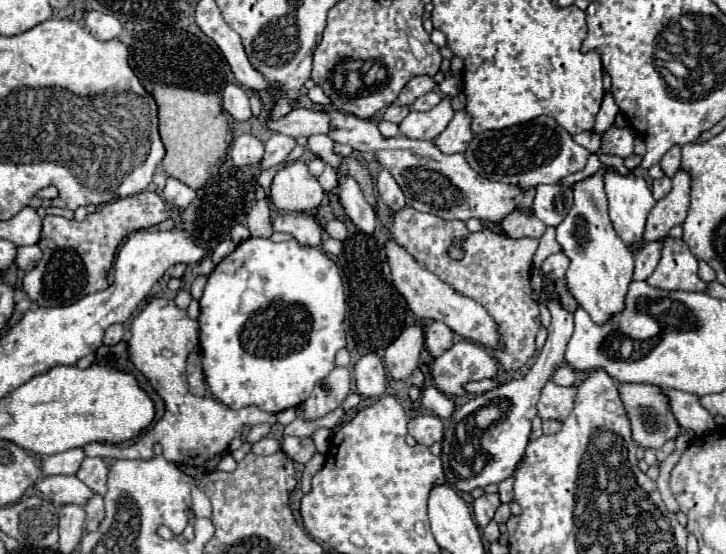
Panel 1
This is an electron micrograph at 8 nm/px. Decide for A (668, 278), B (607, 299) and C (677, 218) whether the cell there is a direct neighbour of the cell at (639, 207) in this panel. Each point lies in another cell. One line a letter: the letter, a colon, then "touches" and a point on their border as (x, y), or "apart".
A: apart
B: touches (608, 212)
C: touches (644, 225)

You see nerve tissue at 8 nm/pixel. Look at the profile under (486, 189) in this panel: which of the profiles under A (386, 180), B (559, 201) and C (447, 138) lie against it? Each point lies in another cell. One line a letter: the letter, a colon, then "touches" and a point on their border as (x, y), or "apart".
A: touches (396, 182)
B: touches (532, 200)
C: touches (446, 153)

